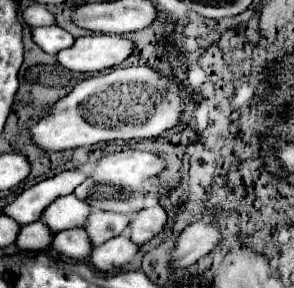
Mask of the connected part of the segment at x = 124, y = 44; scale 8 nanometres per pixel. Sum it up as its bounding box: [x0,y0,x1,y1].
[57,34,135,72]

